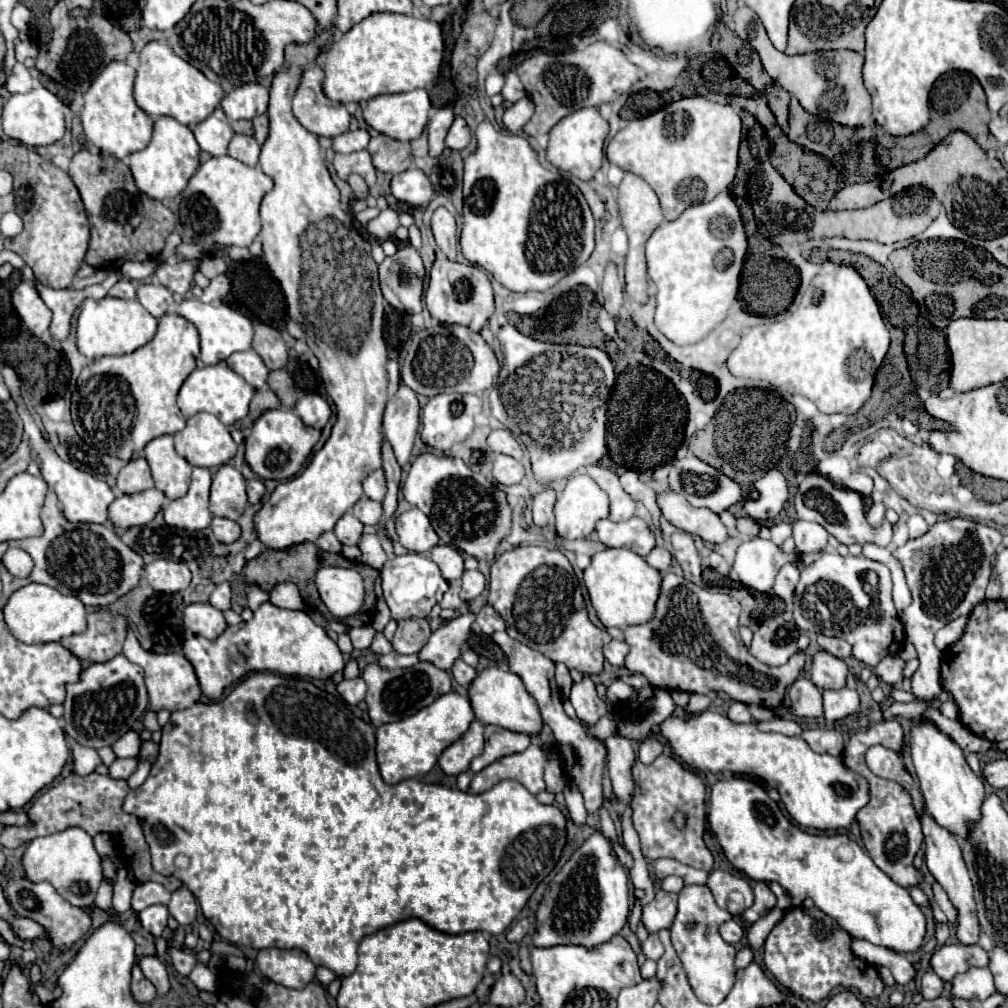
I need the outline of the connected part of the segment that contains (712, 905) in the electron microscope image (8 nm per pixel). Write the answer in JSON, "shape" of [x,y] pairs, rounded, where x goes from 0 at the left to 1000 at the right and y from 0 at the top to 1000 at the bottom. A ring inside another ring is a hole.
{"shape":[[[681,878],[675,884],[673,906],[665,920],[667,938],[673,949],[679,955],[683,965],[683,973],[690,985],[690,989],[702,997],[712,997],[728,977],[730,961],[728,958],[730,941],[719,935],[713,927],[712,920],[724,912],[724,906],[714,902],[700,878]],[[681,916],[690,916],[687,924],[681,922]]]}

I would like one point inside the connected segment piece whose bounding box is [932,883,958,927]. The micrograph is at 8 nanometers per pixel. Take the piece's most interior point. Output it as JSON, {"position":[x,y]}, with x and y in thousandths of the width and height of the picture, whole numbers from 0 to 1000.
{"position":[932,888]}

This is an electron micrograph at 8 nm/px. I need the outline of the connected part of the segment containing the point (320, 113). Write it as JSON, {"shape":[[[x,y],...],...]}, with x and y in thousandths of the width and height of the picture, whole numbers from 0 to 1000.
{"shape":[[[315,64],[300,68],[298,84],[290,100],[290,110],[298,124],[308,132],[315,136],[333,136],[345,130],[347,112],[339,102],[335,104],[319,92],[319,76],[321,70]]]}

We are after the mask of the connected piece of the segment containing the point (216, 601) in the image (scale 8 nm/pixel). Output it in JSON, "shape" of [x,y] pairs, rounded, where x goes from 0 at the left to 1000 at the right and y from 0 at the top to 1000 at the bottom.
{"shape":[[[226,576],[214,580],[214,584],[210,586],[206,598],[208,598],[210,602],[218,604],[218,606],[224,606],[224,604],[228,602],[228,580],[226,580]]]}

